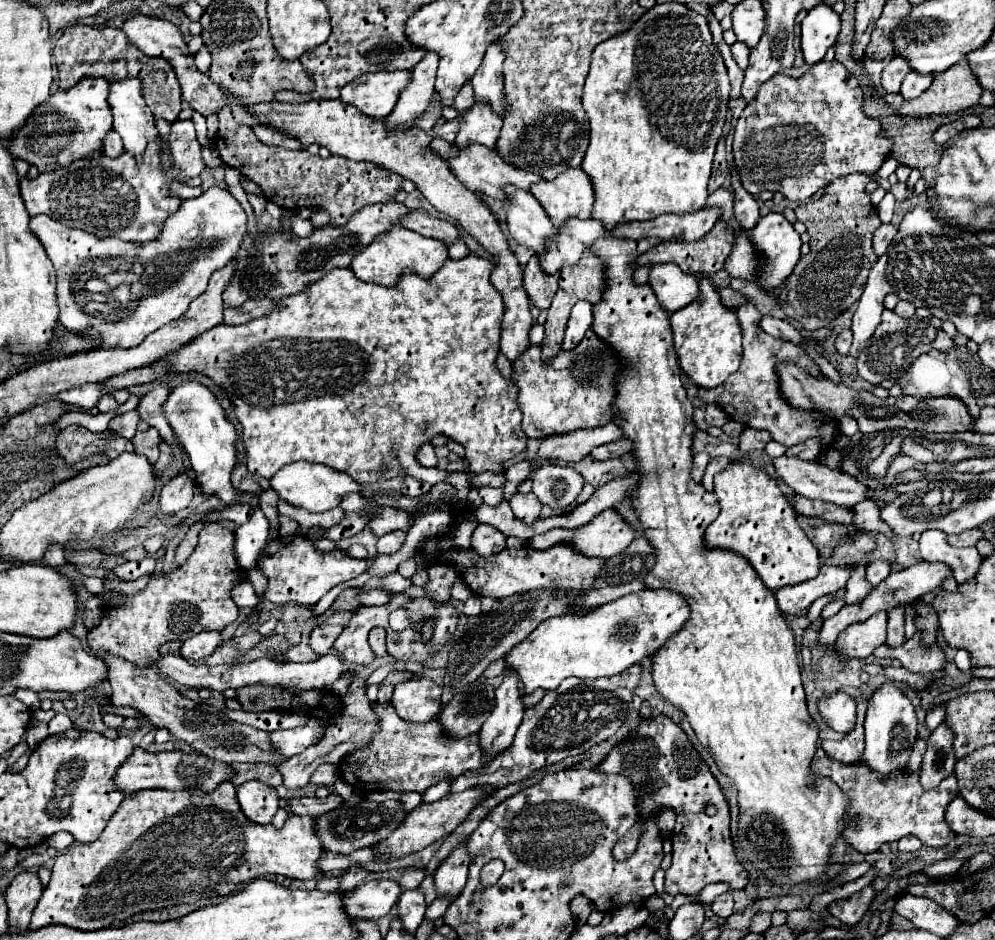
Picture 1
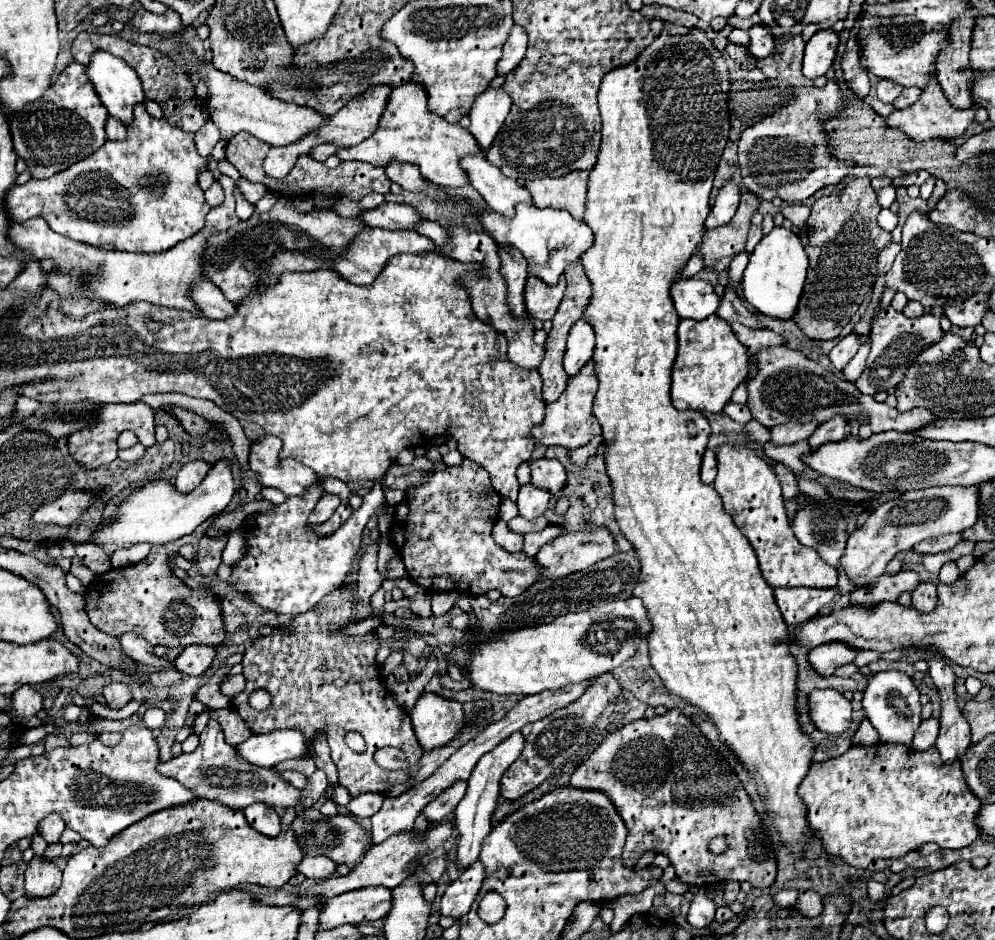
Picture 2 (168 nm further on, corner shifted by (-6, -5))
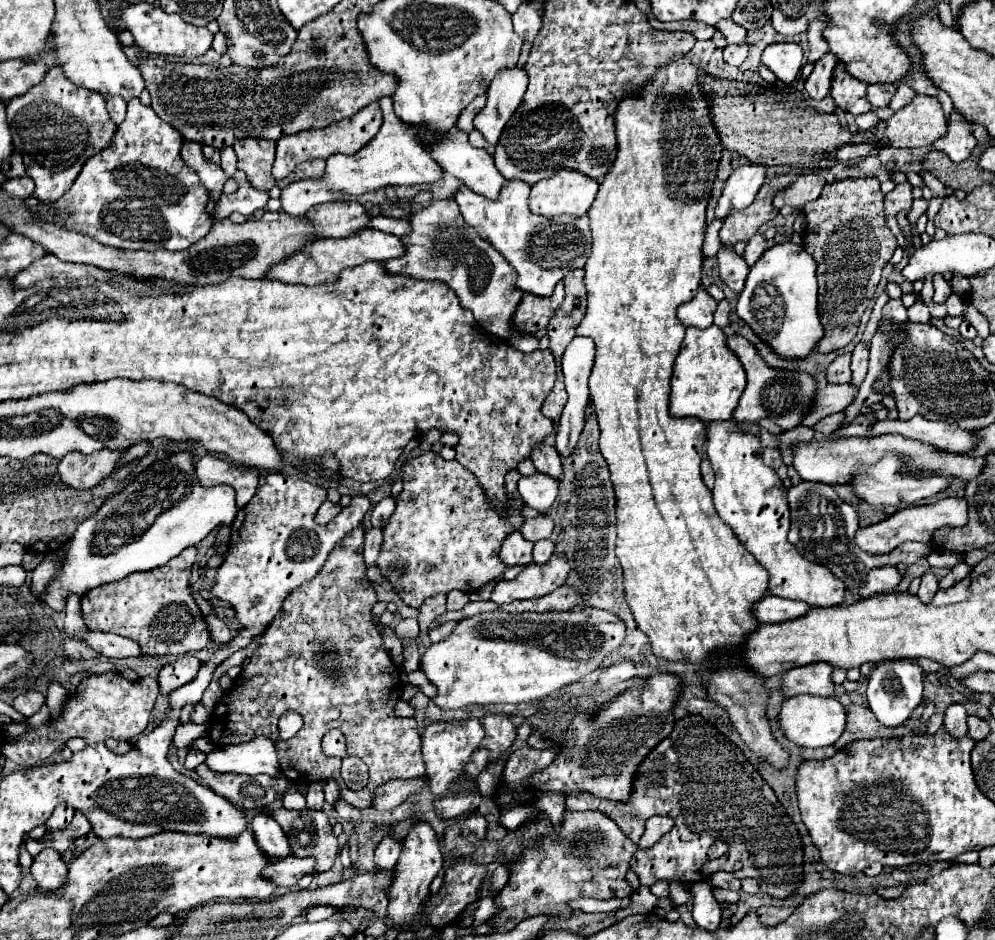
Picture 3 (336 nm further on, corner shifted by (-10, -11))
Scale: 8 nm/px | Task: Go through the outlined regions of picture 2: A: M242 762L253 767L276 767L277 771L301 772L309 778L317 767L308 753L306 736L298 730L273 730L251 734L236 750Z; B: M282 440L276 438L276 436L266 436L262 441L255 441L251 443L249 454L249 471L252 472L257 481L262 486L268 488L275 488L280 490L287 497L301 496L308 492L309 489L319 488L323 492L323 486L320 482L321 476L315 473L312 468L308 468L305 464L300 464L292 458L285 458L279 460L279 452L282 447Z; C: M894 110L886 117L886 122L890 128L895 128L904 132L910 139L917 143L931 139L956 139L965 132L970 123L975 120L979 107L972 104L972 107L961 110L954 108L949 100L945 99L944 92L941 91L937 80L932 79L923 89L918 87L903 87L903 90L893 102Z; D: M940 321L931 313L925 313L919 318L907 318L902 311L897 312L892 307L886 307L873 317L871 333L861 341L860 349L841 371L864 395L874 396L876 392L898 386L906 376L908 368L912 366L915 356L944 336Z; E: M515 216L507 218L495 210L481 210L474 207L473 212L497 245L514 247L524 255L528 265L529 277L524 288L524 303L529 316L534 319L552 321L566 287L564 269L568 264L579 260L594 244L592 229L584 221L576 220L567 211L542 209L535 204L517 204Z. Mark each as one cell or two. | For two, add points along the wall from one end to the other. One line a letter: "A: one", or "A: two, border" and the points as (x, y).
A: two, border (308, 755), (286, 759), (274, 766)
B: one
C: two, border (922, 89), (920, 95), (910, 105), (894, 109)
D: two, border (870, 334), (870, 346), (865, 364), (855, 382)
E: two, border (529, 275), (535, 275), (548, 284), (555, 283), (561, 275)

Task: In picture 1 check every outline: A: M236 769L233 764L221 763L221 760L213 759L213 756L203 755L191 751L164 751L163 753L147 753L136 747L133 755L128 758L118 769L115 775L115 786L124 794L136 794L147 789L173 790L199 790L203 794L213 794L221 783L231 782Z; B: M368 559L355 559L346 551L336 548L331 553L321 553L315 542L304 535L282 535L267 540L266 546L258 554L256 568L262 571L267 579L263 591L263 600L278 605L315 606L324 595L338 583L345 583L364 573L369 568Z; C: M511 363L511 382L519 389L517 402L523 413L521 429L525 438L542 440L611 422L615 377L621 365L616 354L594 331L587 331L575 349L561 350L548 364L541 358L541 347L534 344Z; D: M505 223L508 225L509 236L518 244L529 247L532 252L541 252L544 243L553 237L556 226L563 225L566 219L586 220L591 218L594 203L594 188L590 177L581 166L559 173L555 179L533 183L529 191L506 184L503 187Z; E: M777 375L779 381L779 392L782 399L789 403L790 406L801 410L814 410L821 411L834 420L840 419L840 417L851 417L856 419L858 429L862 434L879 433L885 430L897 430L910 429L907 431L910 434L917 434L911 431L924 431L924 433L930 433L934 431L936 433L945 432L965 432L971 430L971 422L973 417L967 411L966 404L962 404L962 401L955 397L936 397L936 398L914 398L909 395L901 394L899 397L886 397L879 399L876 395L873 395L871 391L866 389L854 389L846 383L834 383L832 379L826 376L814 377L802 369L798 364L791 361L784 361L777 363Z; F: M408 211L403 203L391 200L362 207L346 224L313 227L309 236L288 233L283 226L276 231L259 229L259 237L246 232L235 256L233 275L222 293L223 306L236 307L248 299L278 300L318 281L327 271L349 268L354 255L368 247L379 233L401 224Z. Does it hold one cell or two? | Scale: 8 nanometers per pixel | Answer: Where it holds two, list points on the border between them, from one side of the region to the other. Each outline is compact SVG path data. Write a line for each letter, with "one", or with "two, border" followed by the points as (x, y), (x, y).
A: one
B: one
C: one
D: two, border (528, 192), (539, 202), (547, 217), (555, 226)
E: one
F: one

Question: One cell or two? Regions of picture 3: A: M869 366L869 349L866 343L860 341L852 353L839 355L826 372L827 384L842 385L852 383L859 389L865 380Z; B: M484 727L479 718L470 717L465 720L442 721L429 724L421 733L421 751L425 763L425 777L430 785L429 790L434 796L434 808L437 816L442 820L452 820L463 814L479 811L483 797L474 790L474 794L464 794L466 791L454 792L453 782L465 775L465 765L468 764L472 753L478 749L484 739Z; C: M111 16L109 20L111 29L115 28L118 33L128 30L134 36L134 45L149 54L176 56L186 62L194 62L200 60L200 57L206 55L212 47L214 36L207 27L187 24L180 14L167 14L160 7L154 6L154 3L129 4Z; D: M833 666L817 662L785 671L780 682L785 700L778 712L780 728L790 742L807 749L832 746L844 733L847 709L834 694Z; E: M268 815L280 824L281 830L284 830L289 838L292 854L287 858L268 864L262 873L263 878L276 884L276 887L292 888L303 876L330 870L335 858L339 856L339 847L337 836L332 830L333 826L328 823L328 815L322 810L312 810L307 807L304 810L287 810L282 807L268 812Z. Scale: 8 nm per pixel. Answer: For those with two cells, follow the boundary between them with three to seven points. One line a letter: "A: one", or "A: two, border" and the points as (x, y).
A: two, border (851, 353), (850, 368), (851, 382)
B: one
C: one
D: two, border (835, 696), (798, 693), (785, 697)
E: two, border (292, 853), (300, 857), (309, 856), (314, 861), (315, 872)

